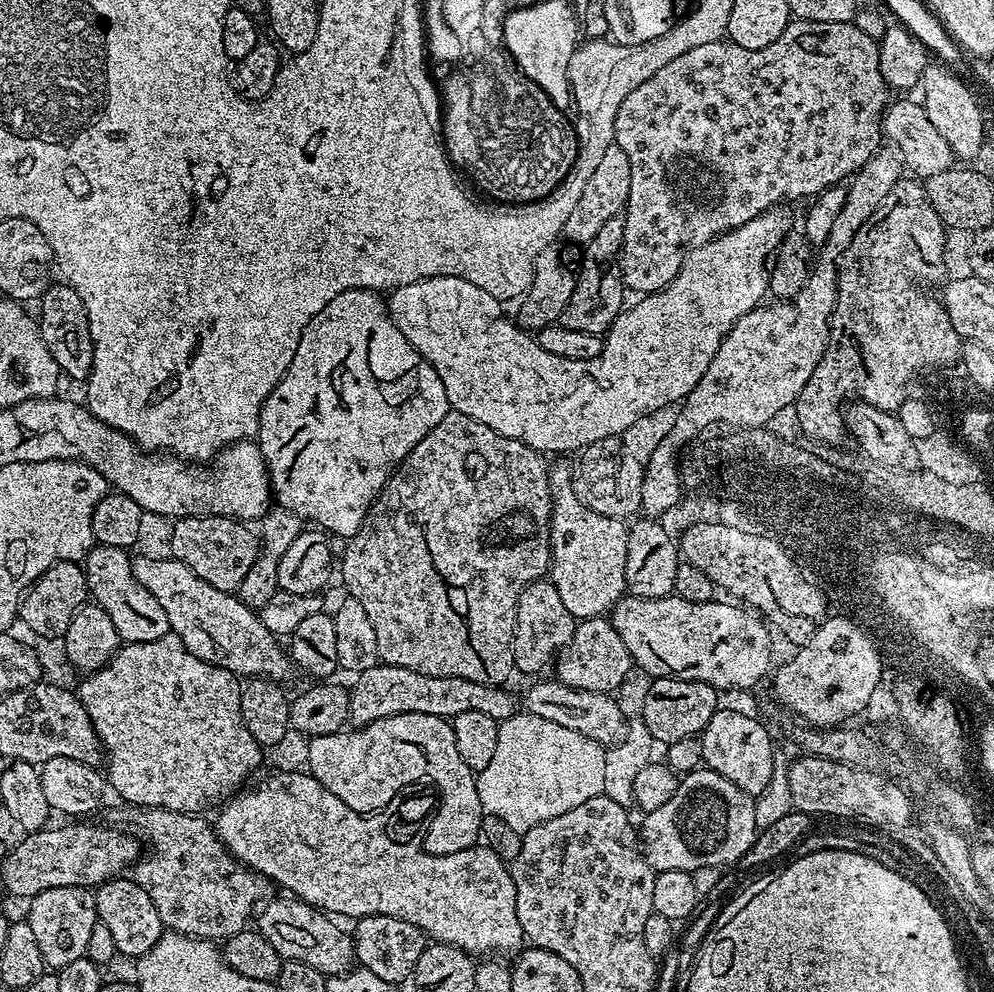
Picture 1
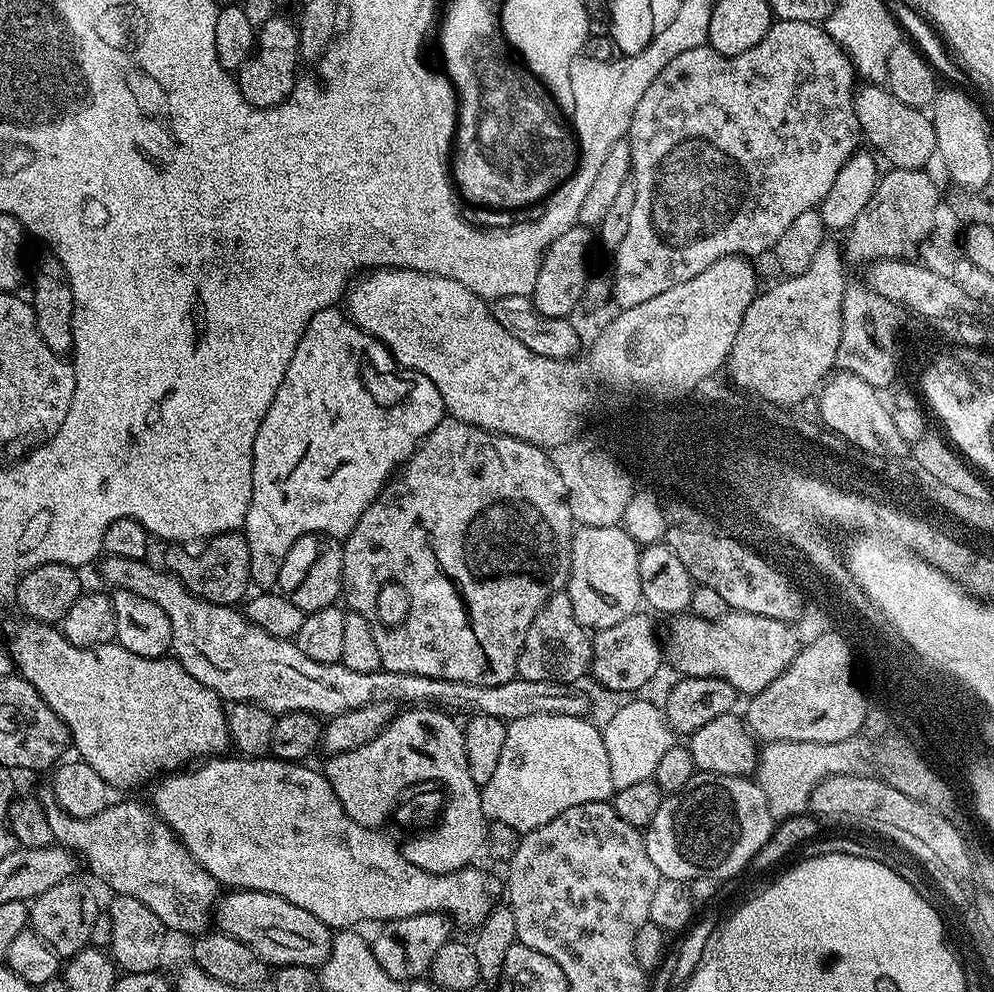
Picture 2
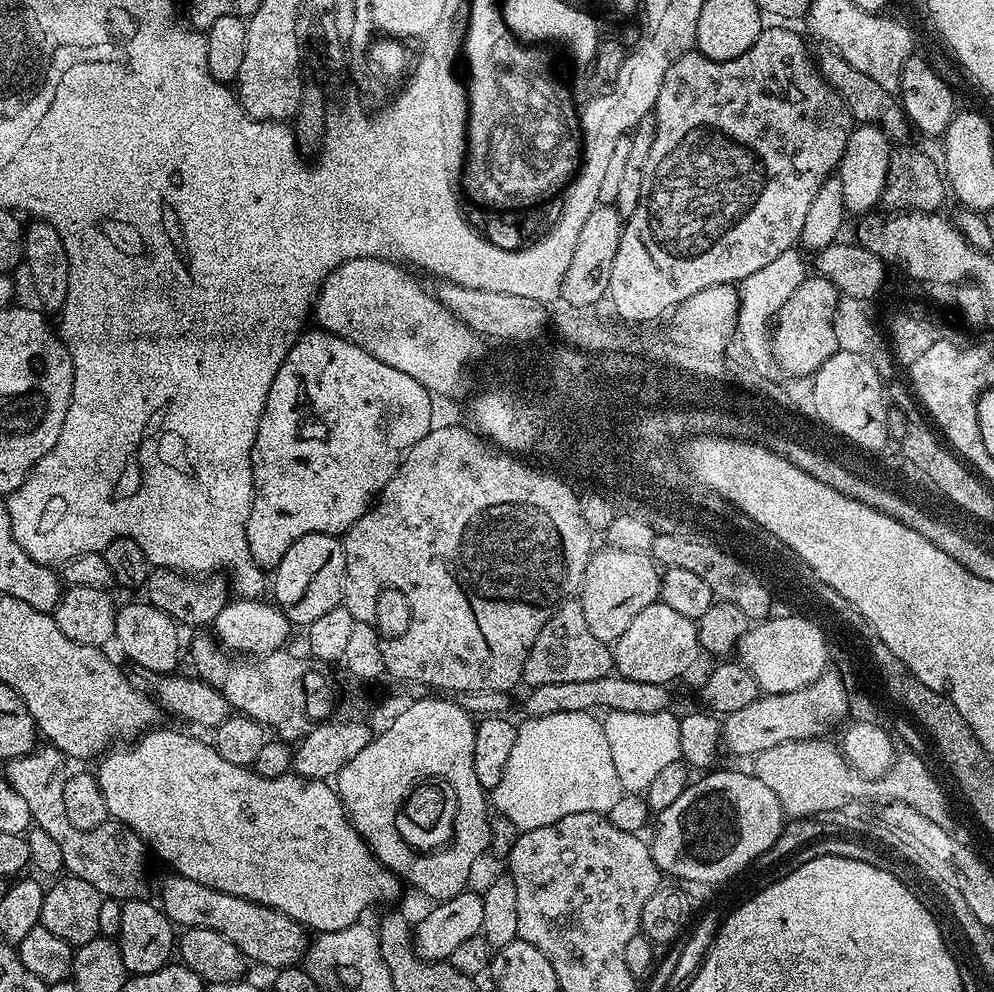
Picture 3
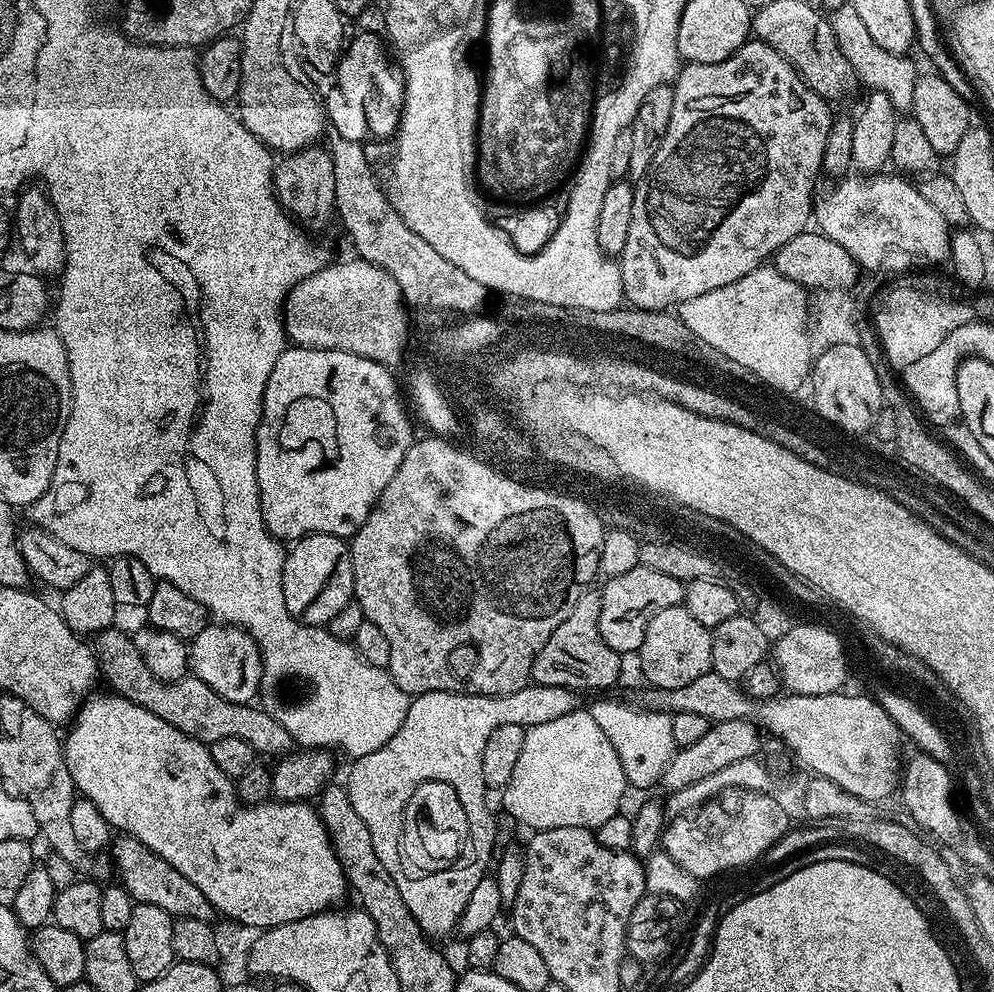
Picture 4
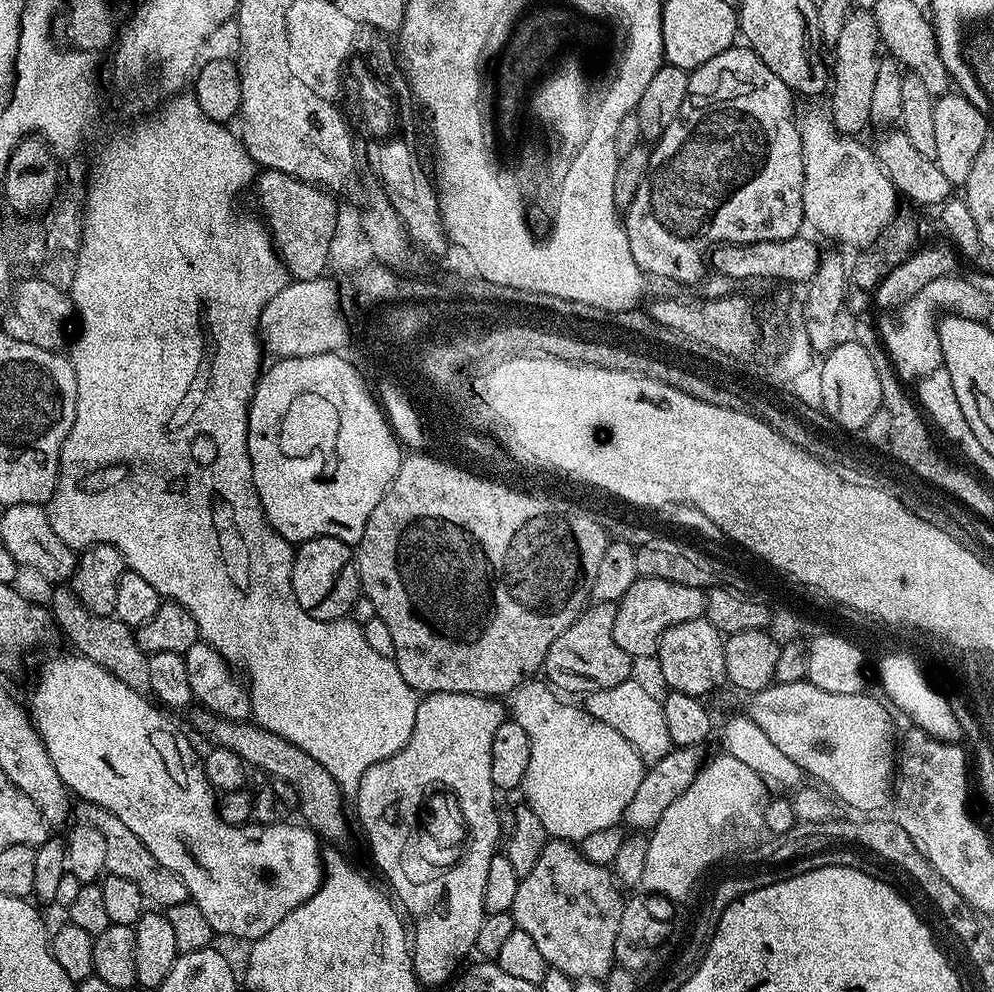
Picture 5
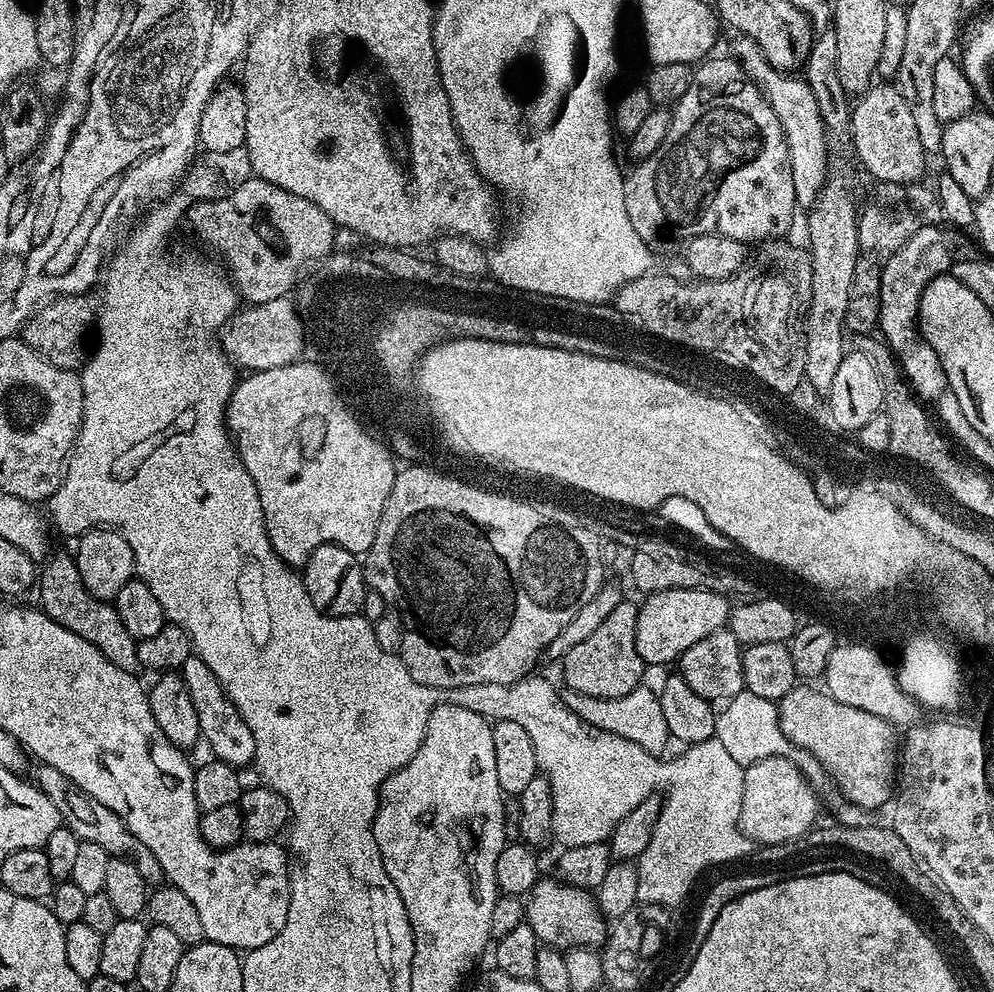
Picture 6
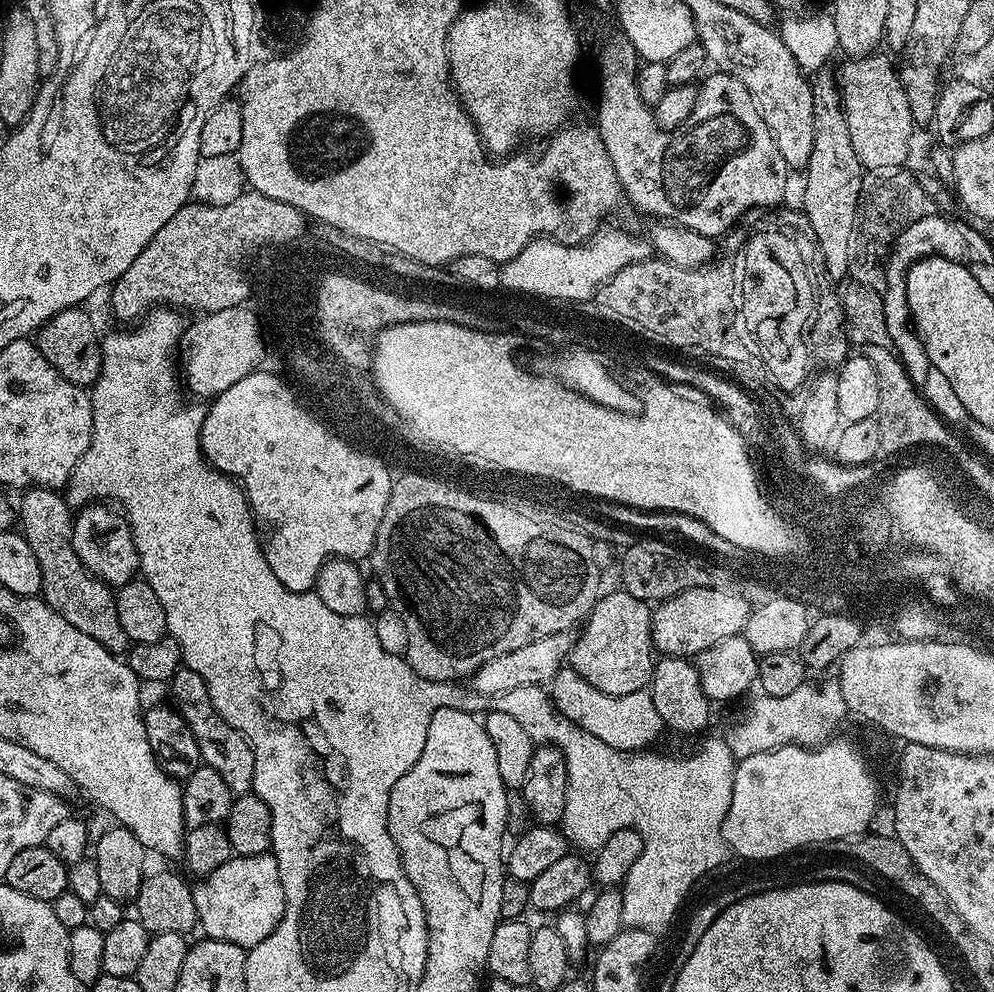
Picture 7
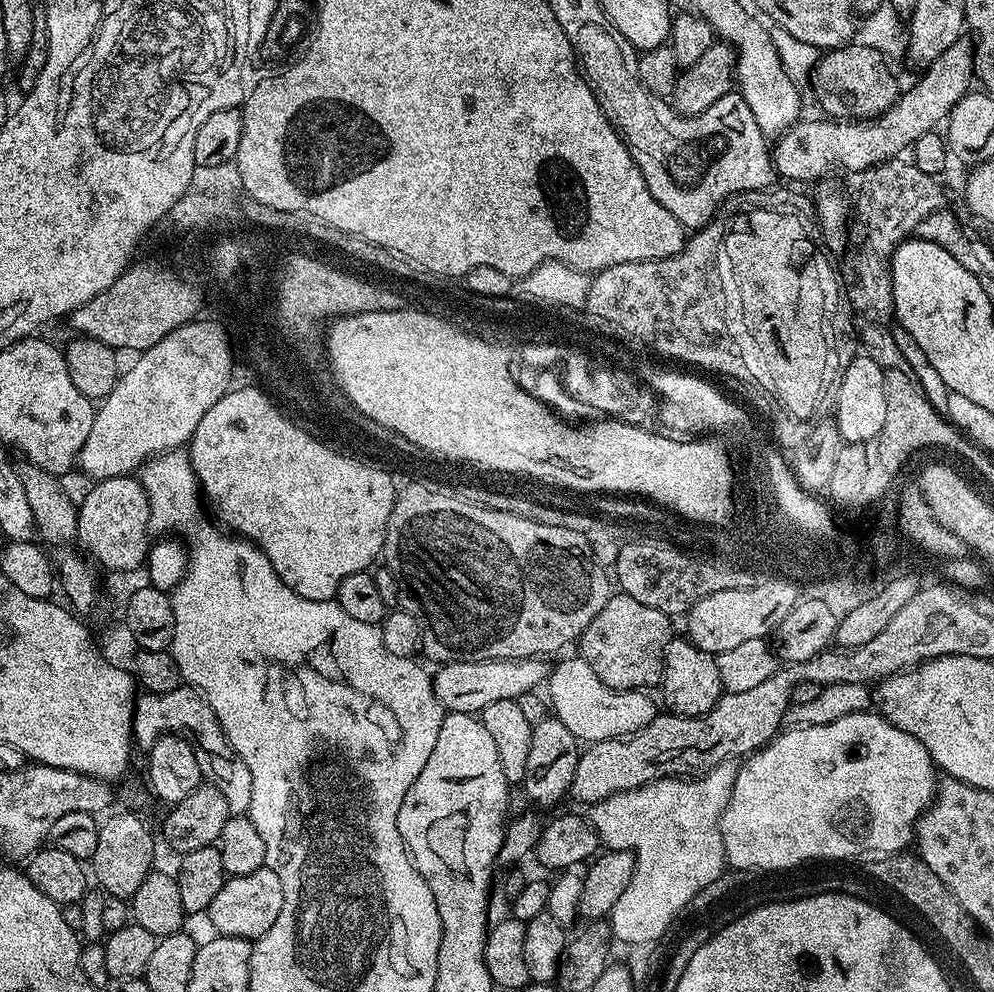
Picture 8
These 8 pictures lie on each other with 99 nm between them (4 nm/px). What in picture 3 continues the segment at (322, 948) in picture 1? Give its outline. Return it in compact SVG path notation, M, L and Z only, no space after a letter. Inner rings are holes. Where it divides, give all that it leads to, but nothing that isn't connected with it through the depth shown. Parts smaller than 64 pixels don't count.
M179 874L171 875L160 884L158 907L167 914L173 925L181 929L205 928L221 932L230 938L230 942L234 942L234 946L238 946L245 958L249 961L257 960L271 970L296 966L305 959L310 936L304 925L297 920L291 920L286 914L258 902L214 890L203 882L194 882Z

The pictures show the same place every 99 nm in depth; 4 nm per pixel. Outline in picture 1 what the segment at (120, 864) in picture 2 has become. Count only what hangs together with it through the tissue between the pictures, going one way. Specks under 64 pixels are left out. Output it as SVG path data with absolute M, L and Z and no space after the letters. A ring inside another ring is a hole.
M120 806L106 820L109 825L131 830L146 845L146 851L136 861L130 876L138 886L142 886L142 890L146 890L146 894L150 894L150 902L154 902L154 910L158 910L158 918L165 929L184 936L197 936L200 940L223 942L249 927L258 905L269 899L270 881L231 856L228 847L217 836L215 827L209 821L207 824L204 818L200 814L165 808Z

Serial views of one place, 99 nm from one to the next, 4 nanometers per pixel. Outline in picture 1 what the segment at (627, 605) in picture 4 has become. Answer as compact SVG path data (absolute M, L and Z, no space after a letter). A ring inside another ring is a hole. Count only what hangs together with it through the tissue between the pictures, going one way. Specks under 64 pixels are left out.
M553 463L550 468L552 481L552 567L550 579L562 597L566 610L577 621L589 620L592 616L604 616L611 613L619 600L624 599L628 583L626 582L626 546L628 545L629 525L623 519L604 517L595 513L579 500L573 484L574 472L564 464Z

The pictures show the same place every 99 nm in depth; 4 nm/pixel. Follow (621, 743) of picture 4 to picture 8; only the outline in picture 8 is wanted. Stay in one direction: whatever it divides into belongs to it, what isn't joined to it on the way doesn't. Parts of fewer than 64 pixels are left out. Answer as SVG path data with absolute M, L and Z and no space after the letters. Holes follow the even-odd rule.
M583 658L564 660L553 667L548 673L546 689L547 703L554 711L555 719L570 730L580 742L595 742L597 740L622 740L640 732L658 714L658 704L651 700L644 690L635 692L619 692L606 686Z

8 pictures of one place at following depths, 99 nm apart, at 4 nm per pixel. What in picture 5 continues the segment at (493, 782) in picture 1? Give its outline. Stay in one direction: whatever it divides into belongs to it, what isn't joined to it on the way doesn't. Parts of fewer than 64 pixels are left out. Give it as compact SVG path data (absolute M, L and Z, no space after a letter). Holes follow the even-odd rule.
M533 678L511 693L510 716L522 730L526 730L532 751L522 785L523 803L538 814L538 822L542 822L551 839L578 842L586 838L586 834L615 828L624 820L624 811L630 806L630 798L634 798L634 790L638 790L638 782L642 782L646 765L618 730L606 726L606 722L598 722L598 718L584 711L583 707L576 705L575 708L559 698L564 699L543 679Z

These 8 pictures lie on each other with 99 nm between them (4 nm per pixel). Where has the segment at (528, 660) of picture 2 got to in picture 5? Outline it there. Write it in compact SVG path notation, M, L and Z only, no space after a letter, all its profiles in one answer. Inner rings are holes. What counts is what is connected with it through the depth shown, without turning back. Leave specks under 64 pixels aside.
M593 603L585 607L579 618L569 628L562 630L558 638L554 638L554 646L550 646L542 669L553 689L561 693L587 694L610 690L610 686L618 686L630 679L634 660L626 654L626 650L622 650L622 646L618 646L618 642L614 642L615 617L615 603Z

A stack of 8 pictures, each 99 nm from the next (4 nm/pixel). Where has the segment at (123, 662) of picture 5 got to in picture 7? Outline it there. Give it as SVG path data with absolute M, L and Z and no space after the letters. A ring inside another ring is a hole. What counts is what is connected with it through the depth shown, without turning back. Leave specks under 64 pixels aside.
M50 488L27 489L21 496L22 502L18 504L18 520L22 522L20 530L38 559L42 573L42 599L58 614L62 614L70 626L82 630L82 634L90 634L90 638L106 646L106 650L117 654L127 653L130 641L126 630L122 630L122 622L118 622L118 606L113 589L93 576L74 550L74 514L67 499Z

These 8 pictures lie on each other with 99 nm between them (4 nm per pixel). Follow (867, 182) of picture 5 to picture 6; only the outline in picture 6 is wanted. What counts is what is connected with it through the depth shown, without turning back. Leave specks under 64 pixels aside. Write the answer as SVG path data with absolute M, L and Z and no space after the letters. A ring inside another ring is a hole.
M737 35L735 39L731 55L744 69L745 77L760 87L760 92L770 102L774 114L778 114L778 122L782 122L782 130L790 154L790 174L794 178L797 205L804 210L811 209L818 194L824 188L825 180L830 175L830 169L828 169L830 140L824 130L822 114L818 112L818 102L814 102L814 94L810 94L810 86L799 75L779 72L777 68L770 66L758 42L741 35Z

